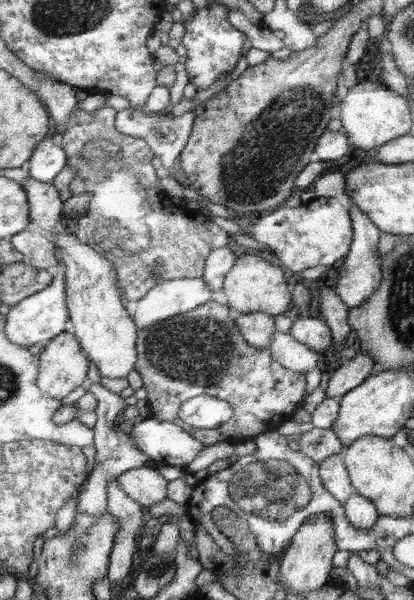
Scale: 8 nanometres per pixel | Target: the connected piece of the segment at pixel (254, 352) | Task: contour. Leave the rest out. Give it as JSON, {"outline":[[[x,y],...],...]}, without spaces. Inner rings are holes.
{"outline":[[[215,298],[209,300],[205,305],[190,311],[189,313],[183,313],[183,315],[175,315],[175,317],[169,317],[169,319],[165,319],[165,321],[161,321],[161,323],[157,323],[157,325],[151,325],[151,327],[147,327],[147,329],[143,329],[143,331],[139,331],[138,335],[138,363],[137,370],[141,372],[141,375],[144,379],[144,387],[148,391],[147,400],[152,408],[150,411],[150,416],[157,419],[161,419],[161,421],[171,421],[171,423],[175,423],[177,426],[183,427],[183,429],[190,429],[194,436],[201,441],[201,443],[205,445],[213,445],[219,441],[225,441],[230,443],[237,443],[246,439],[254,439],[257,435],[261,435],[267,431],[277,431],[279,429],[279,423],[285,420],[293,419],[293,415],[295,415],[295,411],[302,407],[303,399],[308,395],[307,393],[307,372],[298,372],[293,371],[291,368],[285,367],[282,363],[279,363],[277,359],[270,352],[270,348],[258,348],[252,346],[242,334],[240,327],[236,321],[231,317],[231,309],[229,305],[220,305],[215,301]],[[198,395],[212,395],[213,397],[218,397],[219,399],[228,401],[231,403],[234,409],[233,417],[224,423],[221,427],[217,429],[198,429],[191,428],[187,422],[183,421],[181,417],[179,417],[179,410],[183,405],[183,402],[189,401],[189,399],[193,399]]]}

